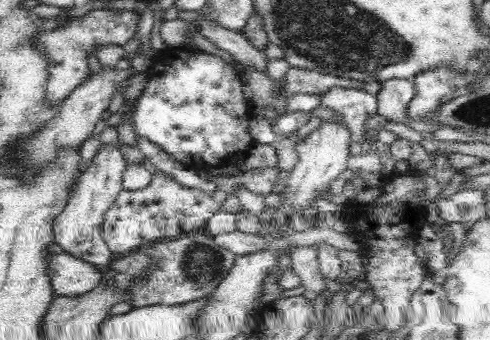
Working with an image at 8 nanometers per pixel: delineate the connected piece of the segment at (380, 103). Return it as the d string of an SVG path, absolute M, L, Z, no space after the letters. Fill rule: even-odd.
M391 78L389 80L385 80L385 82L382 82L382 87L376 94L378 116L381 116L381 118L385 118L389 121L407 125L421 134L428 134L436 131L440 125L439 122L423 122L423 120L413 120L413 118L409 118L409 114L406 113L409 103L411 103L413 98L415 98L415 94L415 87L411 79Z

